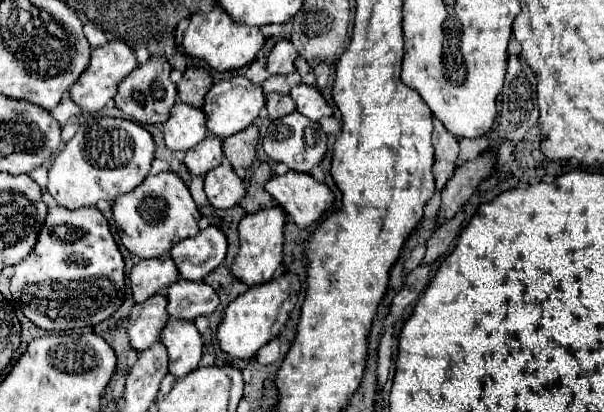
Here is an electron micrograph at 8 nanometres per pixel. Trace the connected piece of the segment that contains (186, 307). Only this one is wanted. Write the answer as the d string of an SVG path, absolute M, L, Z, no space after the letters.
M178 279L172 283L166 297L170 317L186 321L192 321L198 315L210 315L220 303L216 291L208 283L188 279Z

